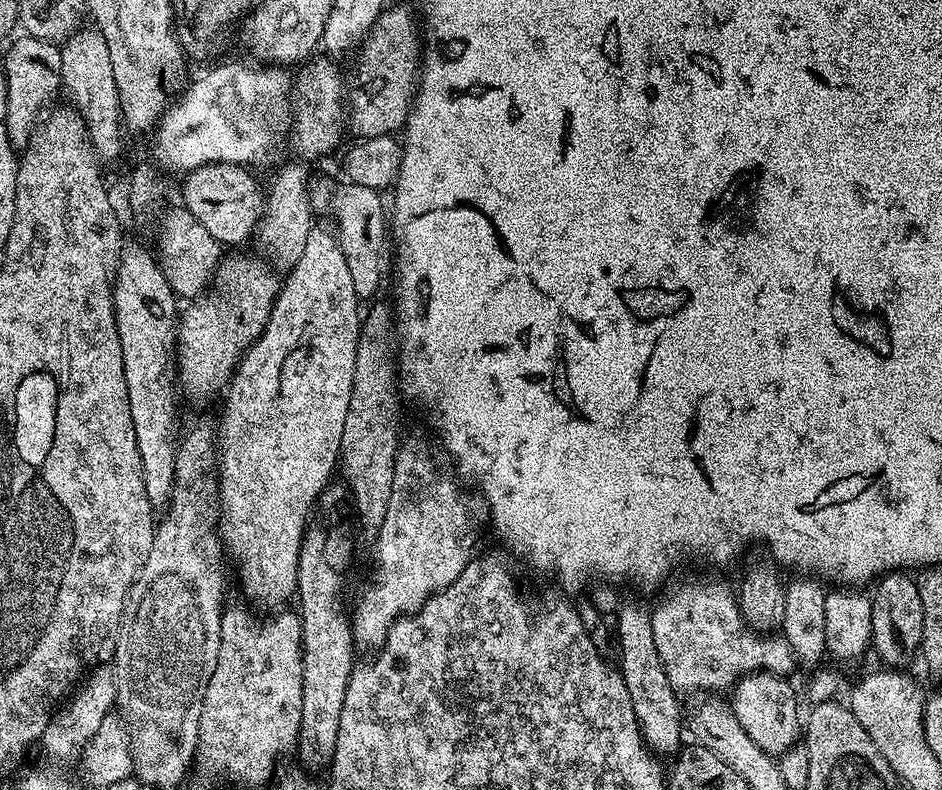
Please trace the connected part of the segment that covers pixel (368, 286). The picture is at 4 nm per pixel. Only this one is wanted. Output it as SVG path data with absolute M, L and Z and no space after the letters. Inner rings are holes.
M320 176L308 181L308 200L317 217L333 216L340 223L338 239L340 248L346 253L350 266L350 278L354 278L354 290L361 301L368 302L380 288L384 280L384 271L389 271L390 256L384 253L386 240L386 204L380 201L381 193L366 186L345 183L345 188L328 176ZM384 228L384 232L383 232Z

